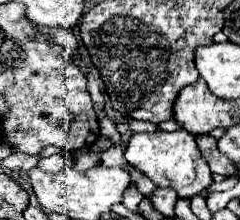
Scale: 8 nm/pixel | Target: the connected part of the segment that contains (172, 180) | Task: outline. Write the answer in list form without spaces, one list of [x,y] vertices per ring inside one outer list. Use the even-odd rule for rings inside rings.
[[[185,130],[135,132],[127,144],[125,160],[135,168],[139,168],[145,176],[149,176],[159,188],[173,188],[179,194],[179,198],[191,200],[193,196],[205,194],[205,190],[213,184],[209,164],[201,156],[195,136]]]

